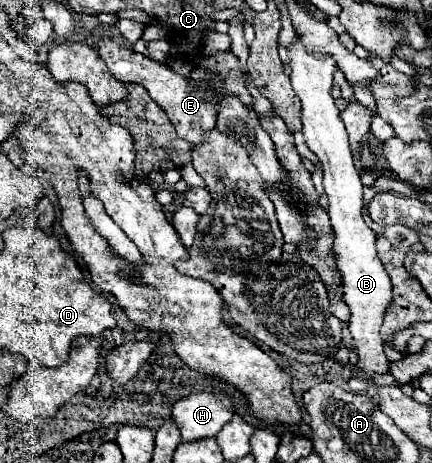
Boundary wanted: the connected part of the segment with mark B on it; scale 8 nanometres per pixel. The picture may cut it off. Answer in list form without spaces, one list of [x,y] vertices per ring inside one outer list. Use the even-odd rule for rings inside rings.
[[[296,36],[288,46],[290,56],[290,78],[296,96],[302,102],[302,134],[306,138],[308,148],[320,158],[324,164],[324,190],[330,198],[328,214],[330,224],[334,228],[334,244],[332,252],[336,256],[336,266],[344,280],[344,302],[350,306],[350,334],[358,348],[358,368],[366,378],[374,372],[388,372],[390,360],[384,354],[384,342],[380,338],[380,328],[386,312],[392,304],[392,284],[390,278],[376,254],[376,234],[362,218],[362,180],[360,172],[354,166],[354,158],[348,146],[348,134],[344,130],[344,122],[340,120],[340,110],[334,104],[332,96],[332,78],[336,72],[336,60],[326,56],[308,54],[302,38]]]

